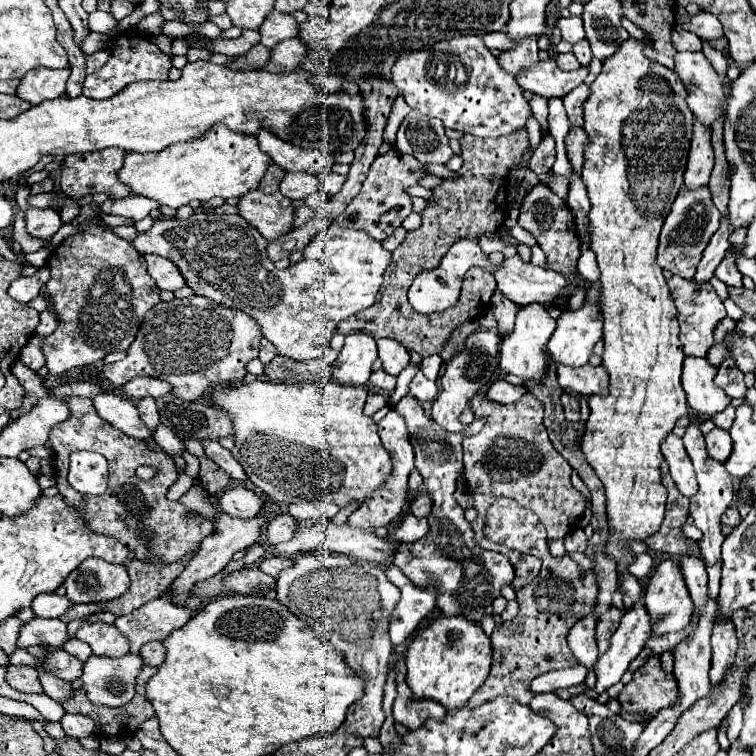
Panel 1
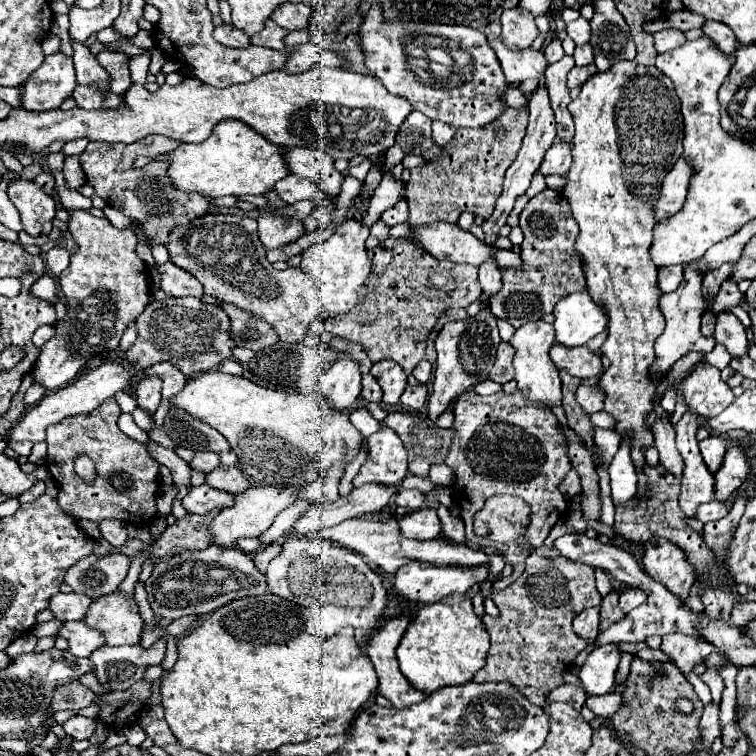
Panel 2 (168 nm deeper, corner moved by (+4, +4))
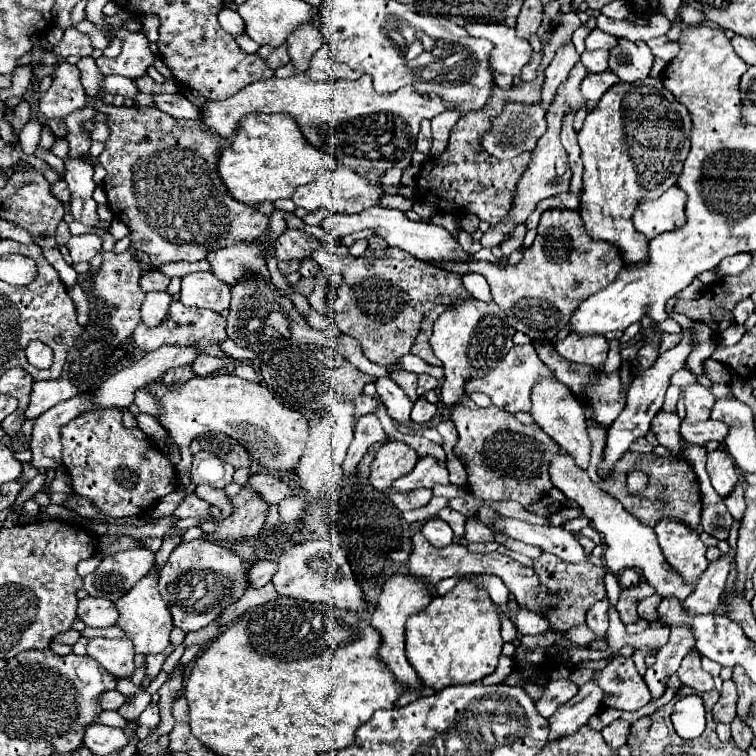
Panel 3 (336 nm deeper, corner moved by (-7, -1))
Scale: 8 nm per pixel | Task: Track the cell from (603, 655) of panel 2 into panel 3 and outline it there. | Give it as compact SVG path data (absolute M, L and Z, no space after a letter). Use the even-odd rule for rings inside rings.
M593 680L579 686L579 694L549 718L551 722L549 740L573 734L575 730L579 730L579 726L587 724L587 720L601 708L601 700L603 690L599 690L599 686Z

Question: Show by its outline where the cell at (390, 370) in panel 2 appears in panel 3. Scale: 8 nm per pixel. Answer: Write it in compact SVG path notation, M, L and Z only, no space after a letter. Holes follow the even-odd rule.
M381 376L375 382L377 386L377 394L383 400L383 404L387 406L387 414L399 422L399 424L407 424L409 422L409 414L411 414L411 398L405 394L405 390L393 382L389 376Z

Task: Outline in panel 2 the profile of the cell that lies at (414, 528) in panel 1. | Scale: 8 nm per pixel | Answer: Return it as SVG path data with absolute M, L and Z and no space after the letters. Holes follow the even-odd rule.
M418 509L400 519L402 535L408 539L436 539L442 531L436 509Z

